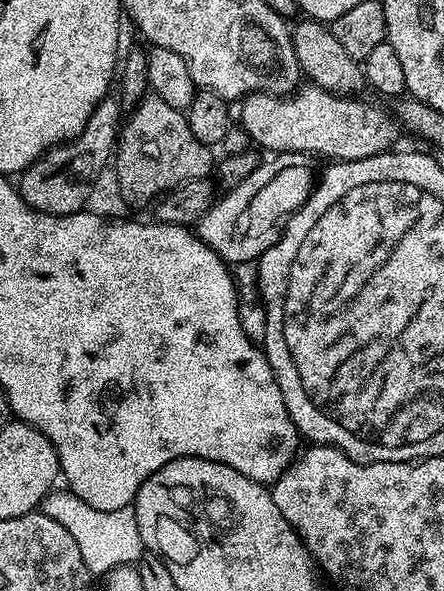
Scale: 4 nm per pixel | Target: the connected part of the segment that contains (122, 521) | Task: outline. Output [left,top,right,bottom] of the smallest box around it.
[41,490,143,574]

